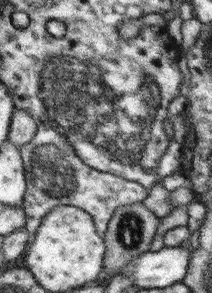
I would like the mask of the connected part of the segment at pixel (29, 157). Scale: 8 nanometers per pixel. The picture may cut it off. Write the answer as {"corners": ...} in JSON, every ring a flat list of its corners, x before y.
{"corners":[[39,123,36,134,20,146,27,179,27,192,23,201,27,226,25,230,33,238,44,218,60,207,75,207,90,213,98,226,99,232,107,232,111,219,117,209,133,202,142,202,148,195,148,189,142,184,114,176,112,173,100,172,84,164,72,148,71,141,48,123]]}

